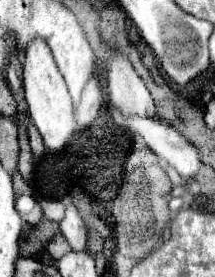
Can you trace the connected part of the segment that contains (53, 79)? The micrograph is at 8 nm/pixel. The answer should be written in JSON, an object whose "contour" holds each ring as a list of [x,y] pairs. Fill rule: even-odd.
{"contour":[[[34,39],[24,51],[24,91],[26,91],[30,117],[38,127],[46,149],[60,151],[76,133],[76,119],[74,119],[74,107],[66,83],[52,59],[48,45],[42,39]]]}

